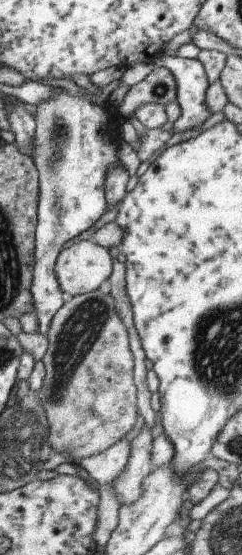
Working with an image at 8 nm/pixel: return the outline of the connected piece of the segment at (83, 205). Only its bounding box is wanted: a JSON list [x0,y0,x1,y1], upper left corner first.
[30,91,120,335]

